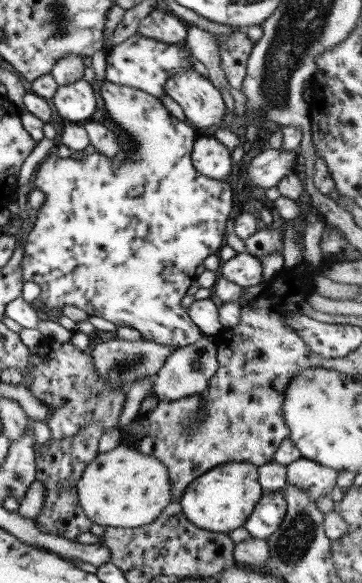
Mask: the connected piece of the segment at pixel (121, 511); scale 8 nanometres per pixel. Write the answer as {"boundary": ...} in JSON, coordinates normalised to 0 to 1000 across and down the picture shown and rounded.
{"boundary":[[[331,762],[301,775],[271,777],[268,784],[235,801],[224,820],[213,825],[218,864],[229,878],[257,899],[290,904],[373,906],[420,897],[472,863],[472,823],[467,806],[450,792],[423,782],[390,779],[351,762]]]}

